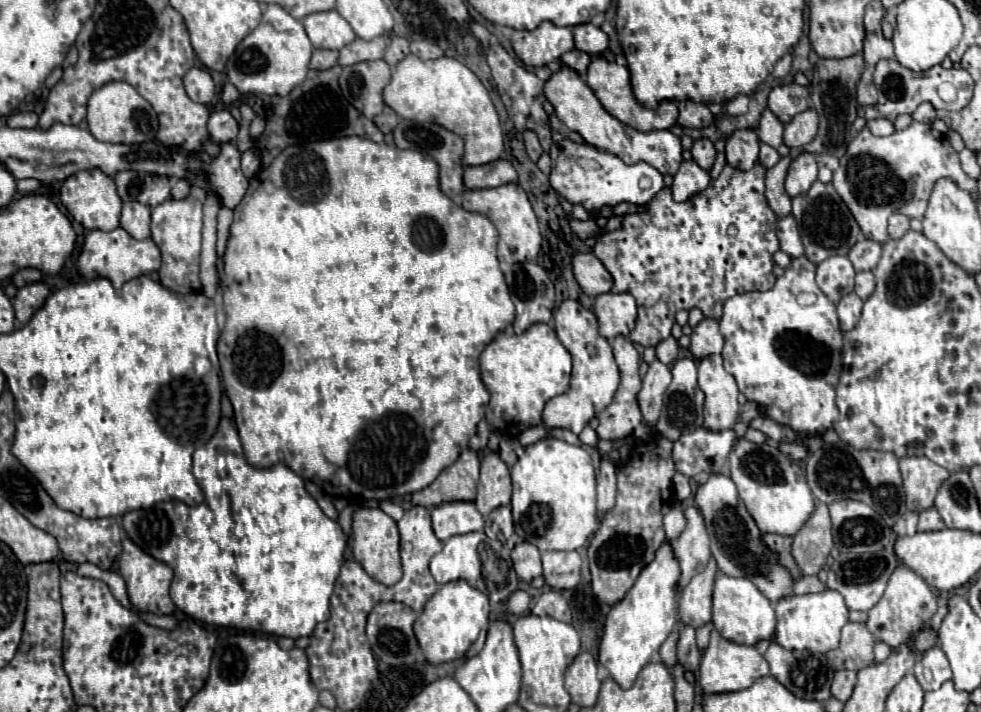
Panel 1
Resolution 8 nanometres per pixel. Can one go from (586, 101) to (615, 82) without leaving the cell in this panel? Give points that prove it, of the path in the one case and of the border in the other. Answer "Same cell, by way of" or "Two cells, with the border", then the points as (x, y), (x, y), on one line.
Two cells, with the border (586, 80), (610, 115), (619, 119), (622, 123), (626, 123), (626, 125), (641, 131)

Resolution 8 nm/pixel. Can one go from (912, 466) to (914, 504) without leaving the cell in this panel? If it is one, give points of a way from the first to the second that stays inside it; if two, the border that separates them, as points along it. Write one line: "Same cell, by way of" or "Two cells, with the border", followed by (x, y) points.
Same cell, by way of (912, 485)

